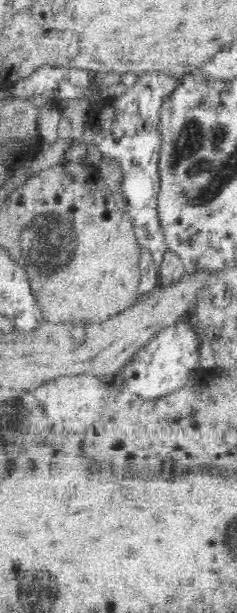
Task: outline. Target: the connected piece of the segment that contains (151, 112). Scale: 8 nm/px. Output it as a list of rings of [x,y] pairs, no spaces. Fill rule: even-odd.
[[[142,73],[137,75],[133,86],[119,98],[106,98],[90,107],[85,130],[81,140],[72,139],[69,148],[62,155],[62,162],[87,164],[92,157],[99,156],[119,164],[123,177],[121,191],[124,205],[132,219],[132,228],[141,249],[151,251],[157,266],[167,251],[165,238],[156,218],[157,195],[160,192],[160,178],[157,171],[159,156],[158,114],[163,99],[176,87],[178,78],[164,73]]]

